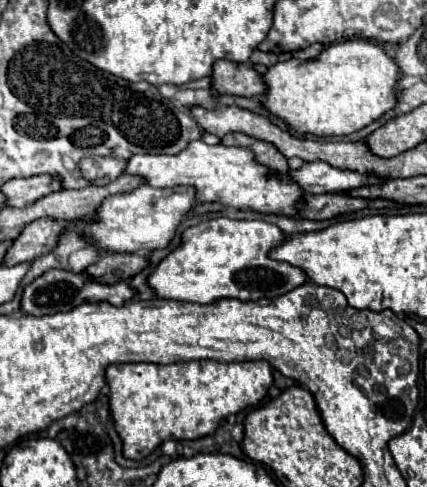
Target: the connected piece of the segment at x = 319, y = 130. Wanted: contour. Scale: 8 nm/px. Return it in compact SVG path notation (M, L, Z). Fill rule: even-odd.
M345 40L327 46L315 60L287 60L273 64L265 76L269 92L263 106L289 122L301 134L347 136L381 118L397 106L401 70L397 62L371 40Z

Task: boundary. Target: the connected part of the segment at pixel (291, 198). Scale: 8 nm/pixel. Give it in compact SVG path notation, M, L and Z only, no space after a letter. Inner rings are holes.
M195 140L185 148L185 152L179 152L177 156L133 156L127 164L125 174L143 176L149 186L155 188L173 188L173 186L195 186L197 188L197 200L201 202L219 202L227 208L237 210L255 210L259 214L283 214L283 216L295 216L297 214L297 202L303 200L301 186L293 180L289 174L281 174L277 170L271 170L255 160L255 154L249 148L241 146L209 146L201 140Z

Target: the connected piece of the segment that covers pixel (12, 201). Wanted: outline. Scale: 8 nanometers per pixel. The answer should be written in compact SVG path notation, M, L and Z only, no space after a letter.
M49 174L17 178L17 180L9 180L7 184L1 186L1 192L5 192L5 196L9 196L9 206L15 206L15 208L27 208L35 200L39 200L51 192L59 192L59 190L63 190L61 180L55 176L49 176Z

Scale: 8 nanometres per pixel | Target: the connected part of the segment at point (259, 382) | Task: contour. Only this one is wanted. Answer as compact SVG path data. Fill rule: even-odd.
M191 360L175 364L129 362L107 368L111 390L111 414L123 440L123 456L141 460L165 440L193 440L213 434L223 418L257 406L273 384L273 368L267 360L231 362Z

